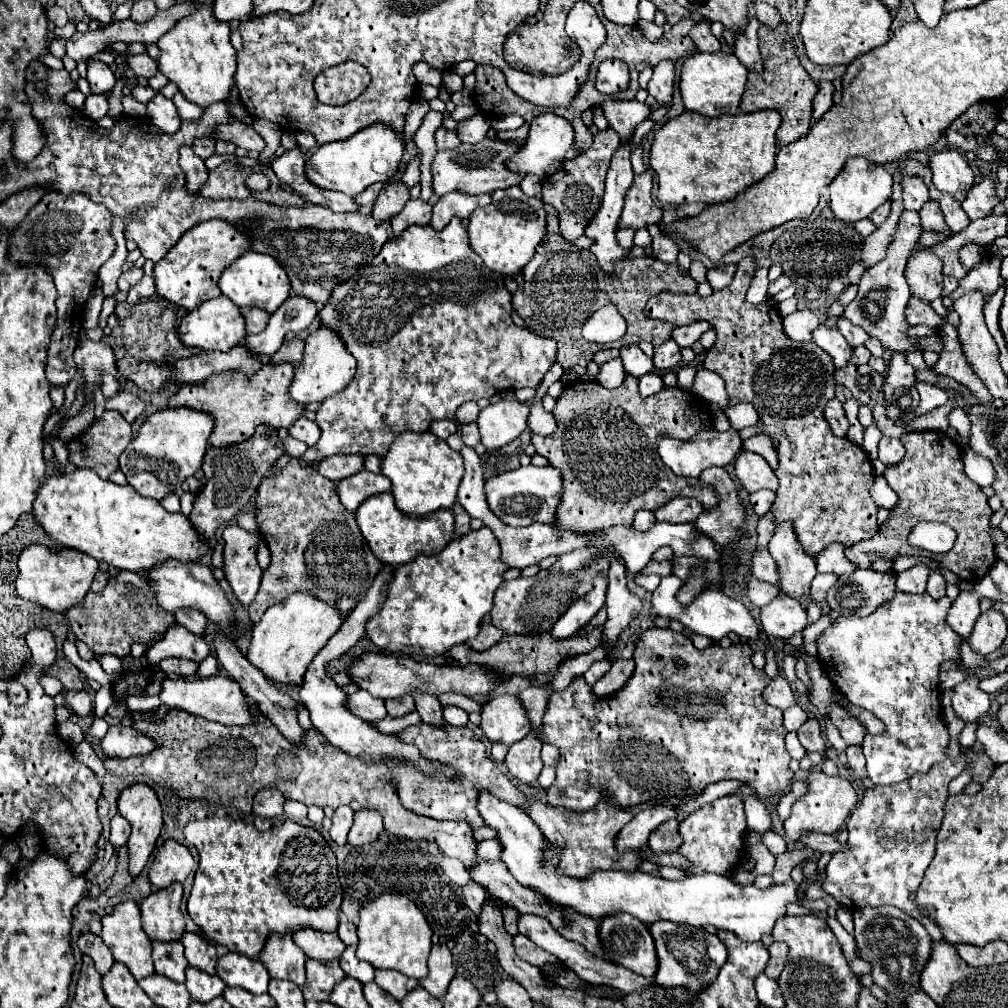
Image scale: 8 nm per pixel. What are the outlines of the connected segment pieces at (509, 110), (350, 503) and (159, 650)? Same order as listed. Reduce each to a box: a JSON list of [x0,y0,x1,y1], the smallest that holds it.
[[475,66,543,122],[337,470,391,512],[147,626,209,664]]

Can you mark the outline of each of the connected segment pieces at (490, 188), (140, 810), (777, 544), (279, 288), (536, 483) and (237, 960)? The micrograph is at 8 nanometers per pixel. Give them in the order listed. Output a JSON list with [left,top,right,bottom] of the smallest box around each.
[[433,138,525,196],[119,784,163,876],[769,522,817,606],[219,252,291,314],[485,464,563,528],[217,952,269,994]]

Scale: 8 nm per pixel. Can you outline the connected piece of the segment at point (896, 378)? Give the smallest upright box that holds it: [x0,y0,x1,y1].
[883,358,915,400]

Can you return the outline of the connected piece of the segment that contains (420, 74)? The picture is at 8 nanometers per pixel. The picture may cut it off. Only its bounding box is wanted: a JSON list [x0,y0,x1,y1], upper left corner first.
[413,62,441,88]

